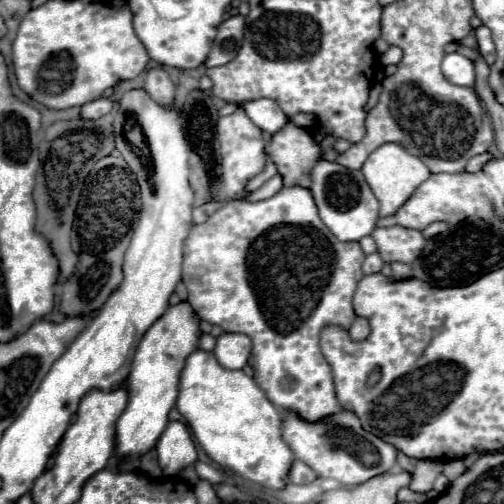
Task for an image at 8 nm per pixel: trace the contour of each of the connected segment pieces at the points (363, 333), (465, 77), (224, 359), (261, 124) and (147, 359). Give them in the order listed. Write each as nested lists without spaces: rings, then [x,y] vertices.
[[[357,317],[353,321],[353,325],[349,327],[349,335],[353,335],[353,339],[357,339],[357,341],[367,339],[367,335],[369,335],[369,323],[367,323],[367,319],[365,317]]]
[[[449,53],[449,55],[445,55],[445,59],[441,63],[441,71],[447,77],[447,81],[451,81],[453,85],[473,87],[473,83],[475,83],[473,61],[467,59],[461,53]]]
[[[223,333],[217,337],[217,347],[213,353],[225,369],[243,369],[251,353],[251,339],[241,333]]]
[[[255,99],[255,101],[247,101],[241,103],[241,107],[245,109],[245,113],[249,115],[249,119],[261,129],[267,131],[271,135],[275,135],[277,131],[281,131],[287,125],[287,115],[281,111],[281,107],[277,107],[277,103],[273,103],[271,99]]]
[[[179,303],[171,305],[165,315],[161,315],[161,319],[157,319],[157,323],[153,323],[153,327],[149,327],[149,331],[139,341],[127,377],[129,401],[123,415],[117,419],[115,451],[119,457],[139,457],[157,445],[161,433],[169,423],[167,415],[177,399],[177,383],[185,359],[197,349],[199,335],[199,319],[193,315],[193,309],[189,307],[189,303]]]

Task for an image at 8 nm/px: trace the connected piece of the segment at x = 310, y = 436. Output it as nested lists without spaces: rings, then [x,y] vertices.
[[[285,409],[281,431],[295,459],[307,463],[319,477],[335,479],[337,483],[347,485],[347,487],[365,483],[365,479],[371,479],[373,475],[381,475],[385,471],[397,469],[395,447],[383,441],[381,437],[365,431],[359,417],[351,409],[341,409],[315,423],[305,421],[297,413]]]

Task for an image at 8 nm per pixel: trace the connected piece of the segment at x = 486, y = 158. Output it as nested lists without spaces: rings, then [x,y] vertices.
[[[483,153],[483,155],[473,157],[473,159],[469,159],[469,167],[467,167],[467,171],[469,171],[469,173],[477,173],[477,171],[481,171],[483,165],[489,163],[491,159],[495,159],[495,155],[491,155],[491,153]]]

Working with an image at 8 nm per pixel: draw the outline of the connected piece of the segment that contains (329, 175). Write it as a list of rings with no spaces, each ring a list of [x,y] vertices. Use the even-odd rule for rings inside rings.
[[[321,159],[315,163],[311,171],[311,191],[323,223],[331,229],[331,233],[337,239],[359,241],[361,237],[373,233],[373,227],[377,225],[379,219],[379,201],[375,199],[361,171],[353,171],[339,163]]]

